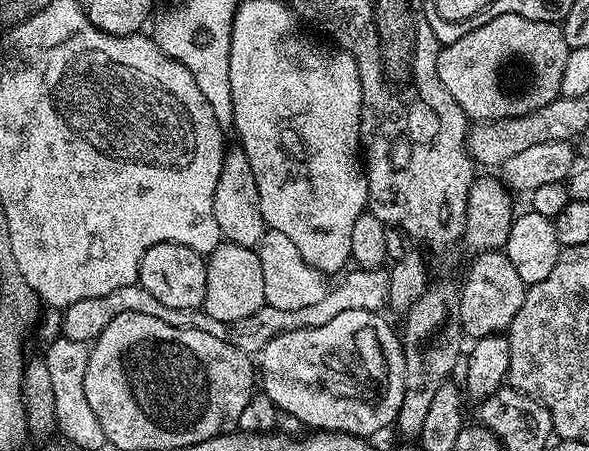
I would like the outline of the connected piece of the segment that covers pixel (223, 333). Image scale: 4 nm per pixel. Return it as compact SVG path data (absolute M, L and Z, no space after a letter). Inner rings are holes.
M375 268L372 271L351 269L343 277L344 279L336 287L334 284L328 289L325 297L317 301L317 305L305 305L305 309L273 309L264 305L261 309L257 309L257 313L249 313L249 317L241 317L241 321L213 321L213 317L209 317L201 309L194 311L169 309L169 305L161 305L161 301L157 301L157 297L153 297L153 293L149 293L143 287L138 285L122 287L113 289L113 293L105 293L105 297L85 297L85 301L77 301L73 305L62 308L61 335L69 341L90 344L103 332L105 325L113 321L113 317L121 313L145 313L149 317L157 317L157 321L165 321L165 325L173 325L181 329L201 329L201 333L221 337L221 341L233 345L239 351L244 351L246 355L254 356L269 341L273 341L273 337L286 331L326 325L329 321L333 321L333 317L337 317L337 313L345 313L349 309L378 312L387 305L389 275L384 268Z

